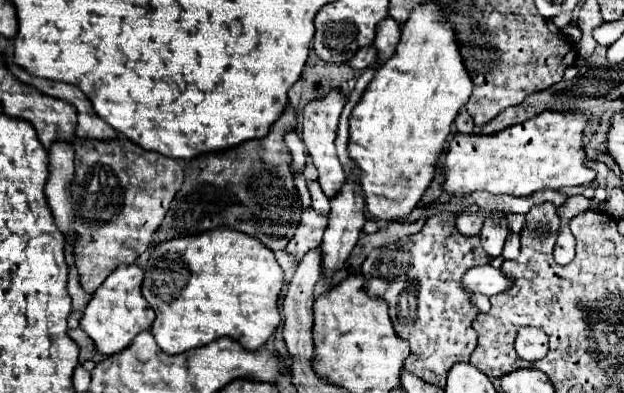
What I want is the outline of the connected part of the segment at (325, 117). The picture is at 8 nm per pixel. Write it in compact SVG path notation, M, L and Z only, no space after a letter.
M334 88L326 96L308 102L306 108L304 108L304 112L302 112L304 114L302 140L304 140L306 148L308 148L308 154L314 160L314 166L318 170L318 182L320 182L320 186L322 186L322 190L324 190L324 194L328 198L336 196L336 192L340 192L340 188L342 188L342 182L346 180L342 164L340 164L340 160L336 156L336 144L334 144L336 130L338 130L338 118L340 118L340 112L342 112L344 104L346 104L344 92L340 88Z

